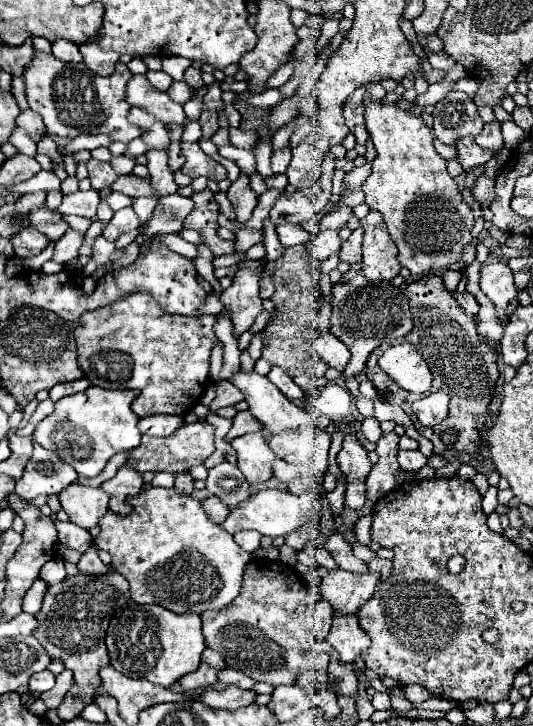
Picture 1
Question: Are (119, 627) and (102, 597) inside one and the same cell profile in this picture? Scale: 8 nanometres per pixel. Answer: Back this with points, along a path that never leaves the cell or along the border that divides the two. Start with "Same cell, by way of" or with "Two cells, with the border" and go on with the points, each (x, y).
Two cells, with the border (110, 665), (108, 649), (105, 643), (106, 632), (115, 611), (120, 606), (125, 606), (131, 601)

